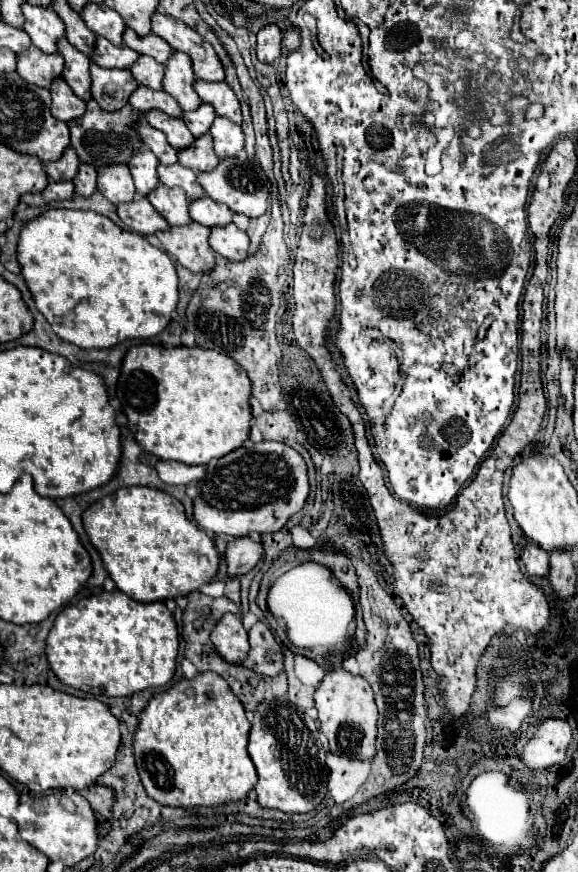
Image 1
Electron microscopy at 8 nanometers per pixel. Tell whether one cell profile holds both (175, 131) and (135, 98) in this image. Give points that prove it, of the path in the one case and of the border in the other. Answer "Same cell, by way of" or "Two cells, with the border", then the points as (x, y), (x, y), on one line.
Two cells, with the border (143, 114), (146, 114), (148, 111), (152, 111), (152, 109), (157, 109), (166, 113), (166, 115), (170, 115), (170, 117), (183, 118)

